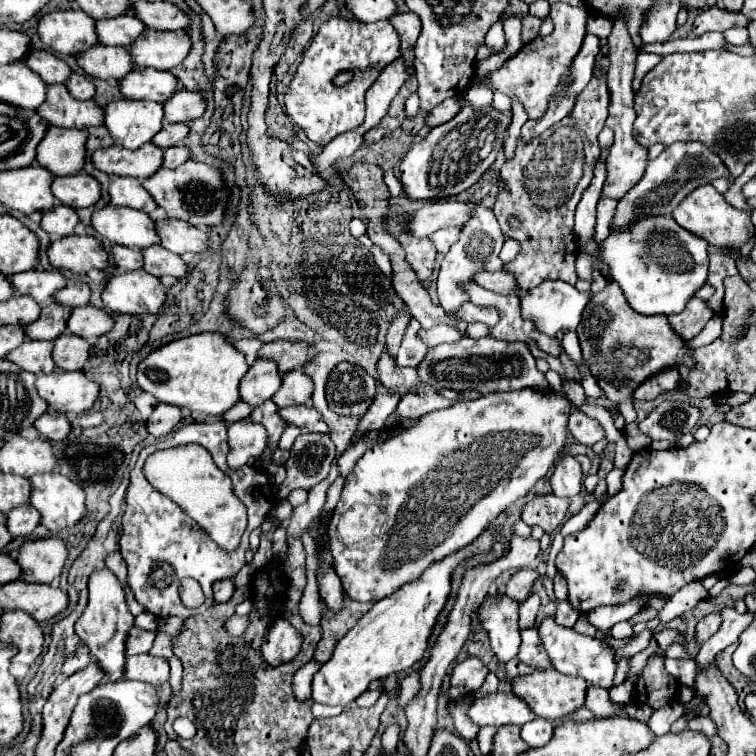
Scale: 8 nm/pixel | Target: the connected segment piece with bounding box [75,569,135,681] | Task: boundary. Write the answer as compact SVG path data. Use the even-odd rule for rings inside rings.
M109 569L97 571L89 577L89 603L79 621L75 623L75 633L81 641L89 647L91 657L99 663L105 671L105 681L123 679L123 665L125 665L125 641L127 633L135 625L135 617L129 613L125 603L125 593L117 583L115 575Z

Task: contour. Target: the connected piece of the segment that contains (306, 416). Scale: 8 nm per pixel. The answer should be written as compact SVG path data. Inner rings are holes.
M295 405L287 409L279 409L279 415L291 423L297 425L303 431L313 431L313 433L329 433L329 427L325 425L321 413L317 413L311 405Z

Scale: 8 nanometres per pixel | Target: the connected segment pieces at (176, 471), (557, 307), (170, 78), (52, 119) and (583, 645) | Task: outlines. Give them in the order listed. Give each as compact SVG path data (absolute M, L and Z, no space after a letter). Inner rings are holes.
M181 445L181 447L161 449L147 459L143 473L159 493L171 497L203 529L213 529L207 531L207 535L219 547L235 549L237 541L241 541L241 535L245 533L245 521L247 521L245 505L233 495L231 479L217 469L207 449L203 449L201 445ZM213 525L223 525L223 527L213 527Z
M543 281L539 287L531 289L521 299L521 311L525 319L531 319L535 327L547 335L555 335L559 329L575 329L581 321L581 313L585 305L591 301L591 293L577 291L573 285L563 281Z
M133 69L119 81L121 93L127 99L149 99L149 101L167 101L171 93L181 89L177 77L169 71L159 69Z
M49 85L47 99L37 113L55 127L87 129L103 125L103 107L95 101L77 101L65 85Z
M543 617L541 623L537 623L537 631L557 671L565 675L573 675L573 677L583 677L591 685L599 685L605 689L613 687L613 677L615 677L615 651L613 649L603 649L599 639L589 637L589 635L579 635L575 629L555 623L555 617Z

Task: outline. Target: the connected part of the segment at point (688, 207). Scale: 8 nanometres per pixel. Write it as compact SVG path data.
M703 185L695 189L691 195L687 195L681 205L673 211L673 219L687 229L689 233L705 239L709 245L717 249L741 249L753 235L755 227L751 223L751 213L743 209L731 207L711 185Z

